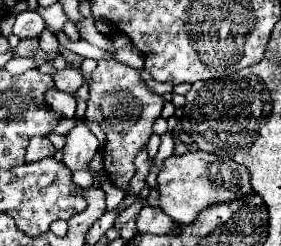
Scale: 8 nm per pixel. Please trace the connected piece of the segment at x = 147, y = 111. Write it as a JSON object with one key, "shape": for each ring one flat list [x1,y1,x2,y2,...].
{"shape":[[100,59,92,71,90,99,86,117,98,123,106,135,104,145,104,169,112,185,128,191,128,183,136,173,134,159,148,145,154,121,160,117,164,107,162,95,156,95,140,77,138,69,132,69,116,59]]}

